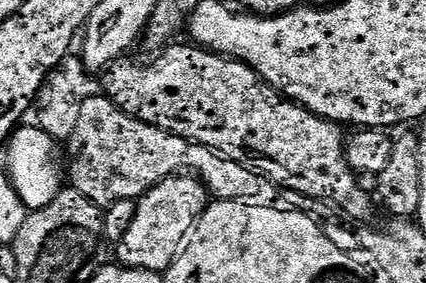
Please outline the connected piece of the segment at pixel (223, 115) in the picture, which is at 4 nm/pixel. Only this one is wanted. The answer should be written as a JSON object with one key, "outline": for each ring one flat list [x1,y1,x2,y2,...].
{"outline":[[191,42,179,43,172,43,162,49,156,55,159,57,148,68,142,68,132,58,116,60,105,72,105,95,125,114,185,138,193,144,204,144,206,148,258,172,272,185,279,184,280,189,288,188,302,196,317,198,330,207,332,204,340,208,349,219,359,220,355,222,370,221,367,219,374,214,376,205,372,193,361,187,356,173,347,164,345,132,340,125,313,114,308,108,302,108,275,88,264,84,263,79,244,60,220,56,218,52,200,48]]}

